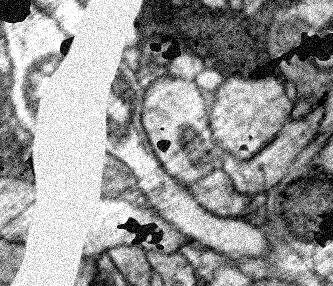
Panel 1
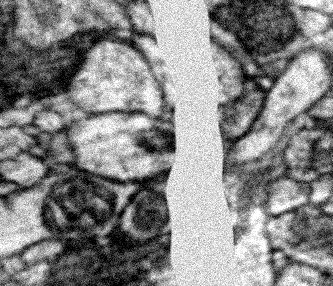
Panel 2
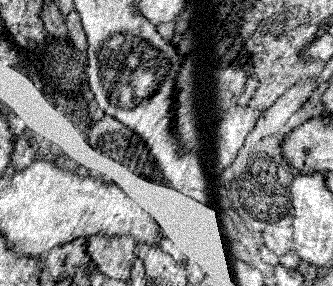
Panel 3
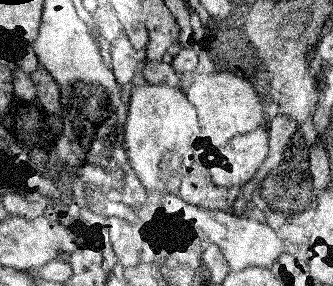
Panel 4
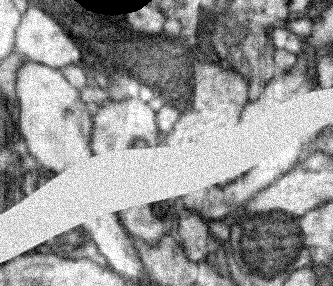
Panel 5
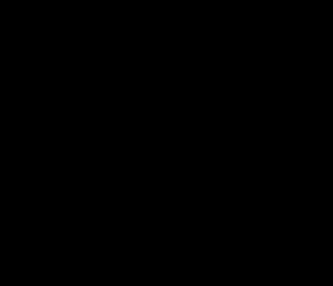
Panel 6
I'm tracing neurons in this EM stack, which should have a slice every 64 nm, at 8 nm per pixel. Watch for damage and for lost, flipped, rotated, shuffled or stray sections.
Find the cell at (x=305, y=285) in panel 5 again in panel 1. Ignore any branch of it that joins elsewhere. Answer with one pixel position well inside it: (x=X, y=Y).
(x=327, y=258)

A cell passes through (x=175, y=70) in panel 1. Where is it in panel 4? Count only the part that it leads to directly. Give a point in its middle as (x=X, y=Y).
(x=186, y=61)

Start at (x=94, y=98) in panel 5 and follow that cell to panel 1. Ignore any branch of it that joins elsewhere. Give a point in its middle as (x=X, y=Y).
(x=148, y=74)

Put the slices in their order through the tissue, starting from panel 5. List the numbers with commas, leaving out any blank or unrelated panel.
5, 1, 3, 2, 4

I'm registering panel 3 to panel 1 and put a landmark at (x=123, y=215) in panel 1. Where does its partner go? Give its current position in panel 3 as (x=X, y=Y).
(x=115, y=195)

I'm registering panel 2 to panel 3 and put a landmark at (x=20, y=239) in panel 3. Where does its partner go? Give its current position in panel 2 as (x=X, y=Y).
(x=262, y=275)

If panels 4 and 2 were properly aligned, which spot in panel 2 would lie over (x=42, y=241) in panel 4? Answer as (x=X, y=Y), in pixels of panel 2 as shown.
(x=251, y=269)

